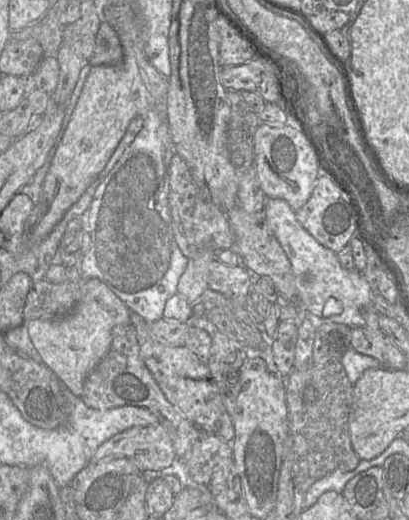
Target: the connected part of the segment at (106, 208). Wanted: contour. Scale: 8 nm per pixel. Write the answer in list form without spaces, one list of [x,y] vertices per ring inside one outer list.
[[[165,102],[164,104],[159,104],[156,109],[150,110],[144,118],[145,121],[142,130],[135,137],[131,145],[125,150],[121,158],[111,169],[108,175],[99,184],[94,193],[90,207],[80,217],[83,232],[88,232],[91,236],[91,246],[89,250],[84,254],[80,250],[74,254],[76,254],[75,266],[80,269],[83,278],[97,278],[98,280],[106,284],[108,288],[129,308],[131,312],[137,313],[147,323],[151,323],[163,318],[165,303],[171,296],[177,293],[178,281],[183,272],[185,271],[189,259],[181,252],[174,238],[172,226],[167,224],[167,222],[163,219],[163,217],[160,215],[155,207],[155,192],[157,190],[156,170],[159,174],[160,180],[163,179],[167,173],[168,160],[172,154],[174,155],[175,146],[171,135],[170,127],[167,122],[167,107],[165,105]]]

